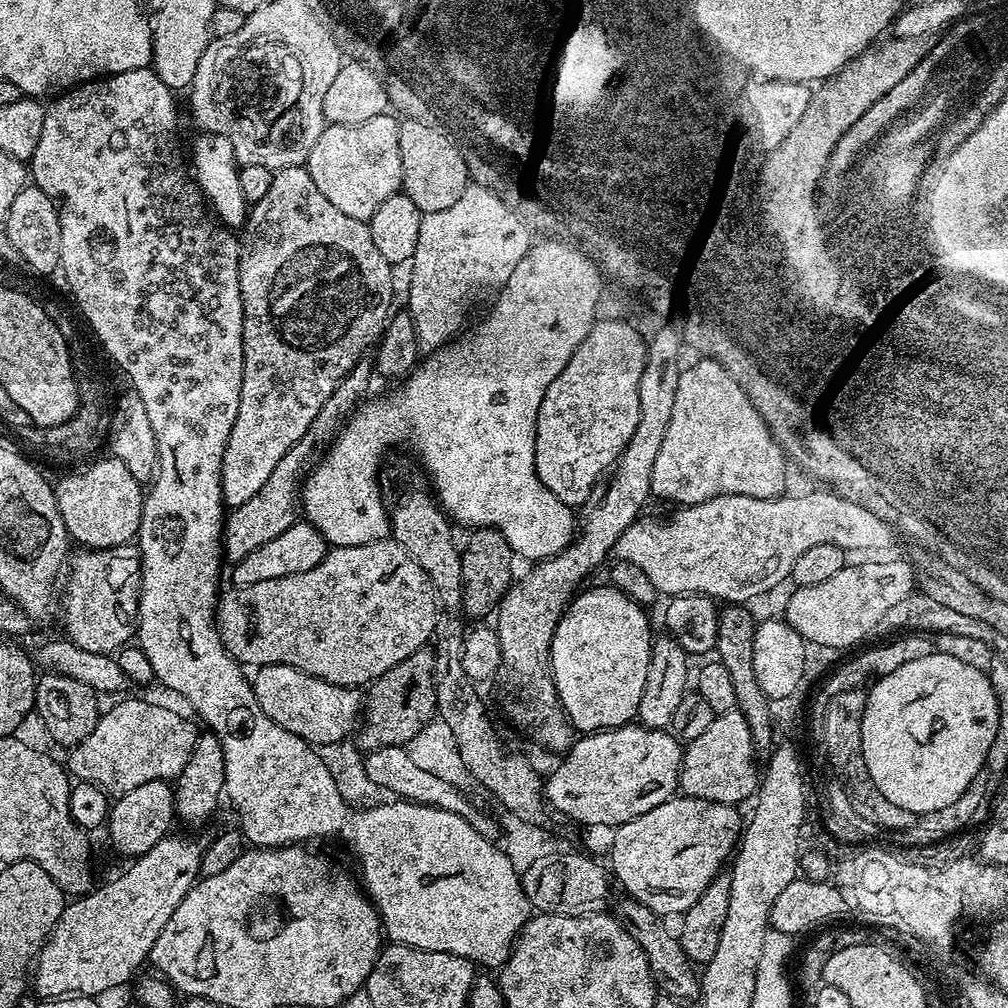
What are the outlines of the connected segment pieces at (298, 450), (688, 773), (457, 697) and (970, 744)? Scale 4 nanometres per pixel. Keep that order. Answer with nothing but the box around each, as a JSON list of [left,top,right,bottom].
[[222,359,372,563],[679,710,758,806],[432,615,546,824],[861,651,999,817]]

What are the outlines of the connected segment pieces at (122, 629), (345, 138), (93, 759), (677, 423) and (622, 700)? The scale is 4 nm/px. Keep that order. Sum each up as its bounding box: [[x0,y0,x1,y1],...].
[[58,542,140,654],[306,114,404,222],[66,698,198,794],[652,359,788,506],[552,587,654,734]]

